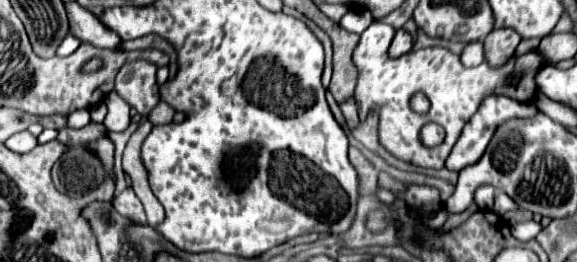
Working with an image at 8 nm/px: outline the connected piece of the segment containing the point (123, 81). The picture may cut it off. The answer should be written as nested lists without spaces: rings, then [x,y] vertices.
[[[142,59],[126,63],[116,75],[116,91],[122,95],[140,115],[148,115],[160,101],[160,85],[156,83],[158,67],[144,63]]]

